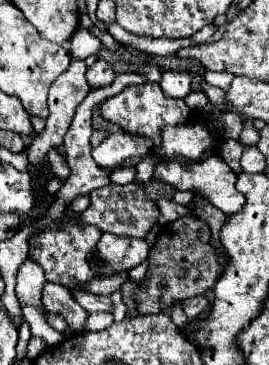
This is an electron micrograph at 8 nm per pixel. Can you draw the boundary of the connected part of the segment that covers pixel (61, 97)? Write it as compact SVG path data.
M71 57L69 69L67 69L65 73L61 73L61 75L55 79L55 83L51 85L51 89L49 89L49 99L47 99L51 115L47 117L47 127L45 127L45 131L39 133L39 135L33 139L31 147L29 147L29 163L31 163L31 165L35 165L35 167L45 165L45 163L47 163L47 153L49 153L49 149L63 143L63 135L67 133L67 129L69 129L69 125L71 125L71 119L73 119L73 115L75 115L77 105L79 105L79 103L89 95L89 91L91 91L91 87L89 87L87 81L85 81L85 71L87 71L87 65L85 65L81 59Z

